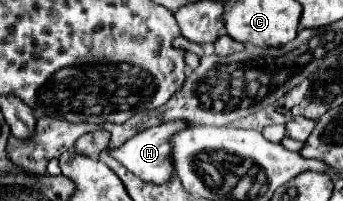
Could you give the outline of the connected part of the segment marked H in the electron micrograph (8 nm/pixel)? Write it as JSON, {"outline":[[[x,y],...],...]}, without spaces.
{"outline":[[[172,120],[172,122],[162,122],[158,126],[152,126],[148,130],[138,132],[136,136],[132,136],[130,140],[124,142],[124,146],[120,146],[118,150],[114,150],[114,158],[124,164],[132,174],[136,174],[138,178],[142,178],[148,184],[166,184],[172,176],[174,176],[174,162],[172,162],[172,146],[170,146],[170,138],[180,132],[186,130],[190,124],[188,122],[180,122],[180,120]]]}

